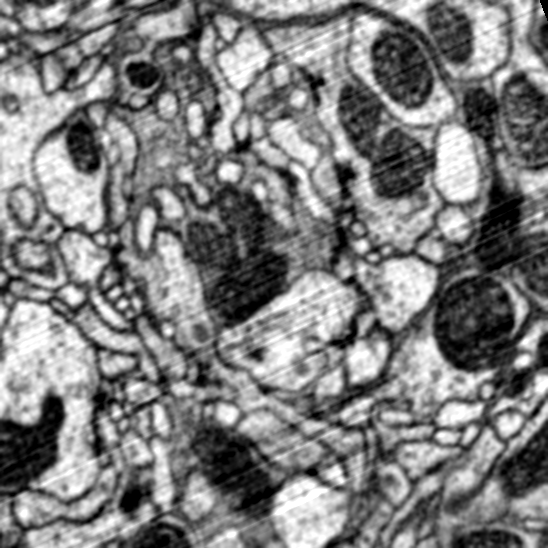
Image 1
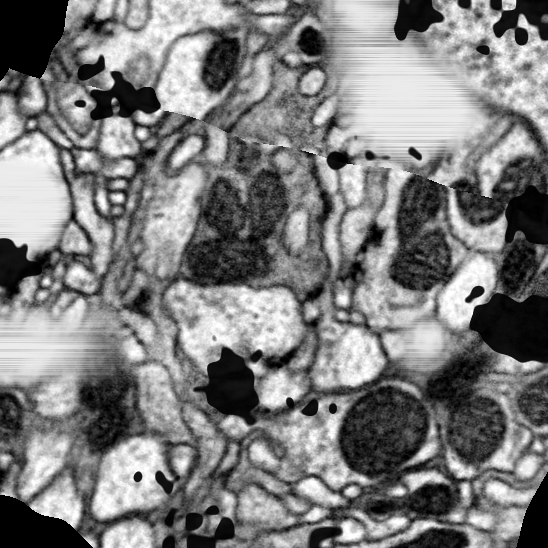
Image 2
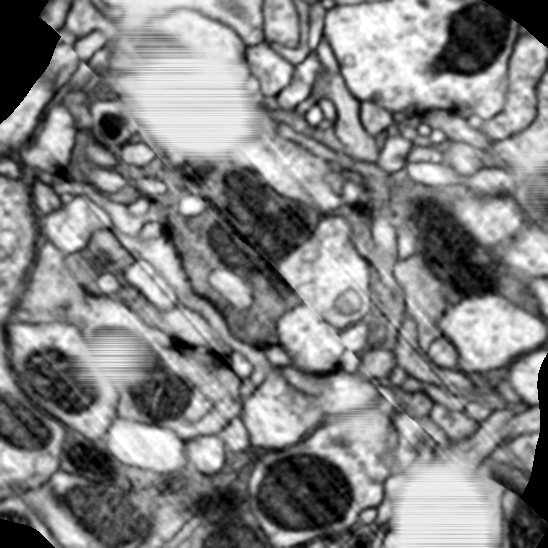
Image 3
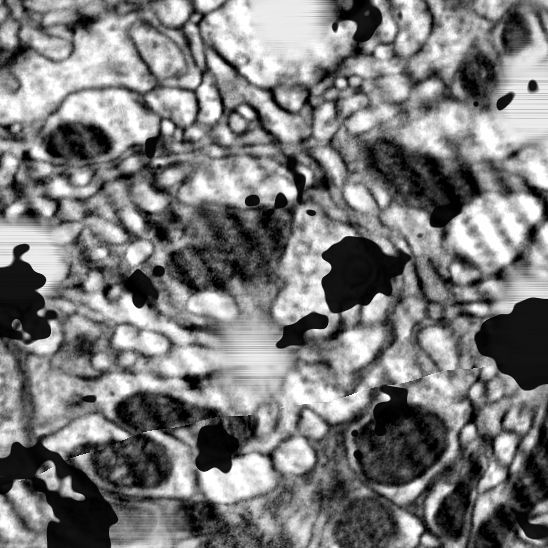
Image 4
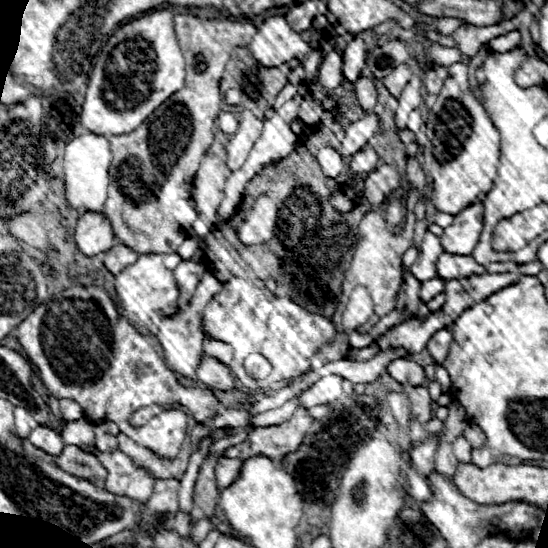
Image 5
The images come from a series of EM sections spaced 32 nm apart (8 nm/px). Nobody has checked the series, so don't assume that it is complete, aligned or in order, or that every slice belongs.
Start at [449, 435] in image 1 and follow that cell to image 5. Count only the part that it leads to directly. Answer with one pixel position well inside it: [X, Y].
[104, 441]

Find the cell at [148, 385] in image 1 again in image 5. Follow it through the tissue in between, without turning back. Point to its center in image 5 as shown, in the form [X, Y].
[402, 370]

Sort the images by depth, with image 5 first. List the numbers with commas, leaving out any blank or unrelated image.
5, 4, 3, 2, 1

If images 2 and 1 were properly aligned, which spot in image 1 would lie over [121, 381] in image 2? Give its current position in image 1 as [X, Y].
[238, 446]

